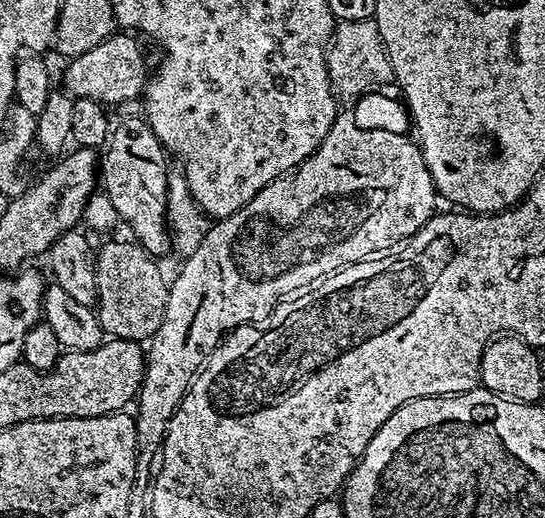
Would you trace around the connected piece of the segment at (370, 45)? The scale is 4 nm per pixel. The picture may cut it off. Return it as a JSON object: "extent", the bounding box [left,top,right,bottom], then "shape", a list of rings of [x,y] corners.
{"extent":[325,18,393,97],"shape":[[[376,18],[338,22],[325,52],[325,64],[329,70],[329,82],[341,97],[360,97],[367,91],[384,88],[384,83],[393,79],[391,61],[385,52]]]}

